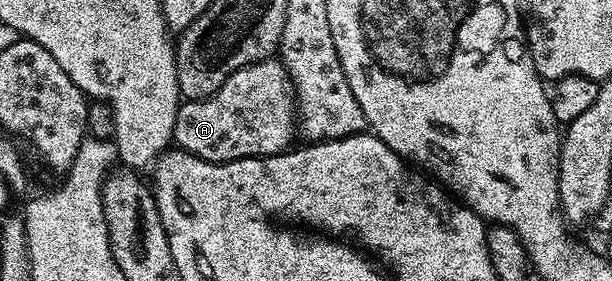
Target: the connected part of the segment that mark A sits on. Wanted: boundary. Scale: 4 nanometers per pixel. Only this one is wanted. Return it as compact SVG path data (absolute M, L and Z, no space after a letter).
M278 58L262 60L229 74L229 78L221 82L218 90L203 100L184 99L179 105L173 126L173 140L178 147L214 164L224 164L254 156L276 156L277 153L288 151L292 147L291 139L294 136L297 136L295 94L287 67Z

